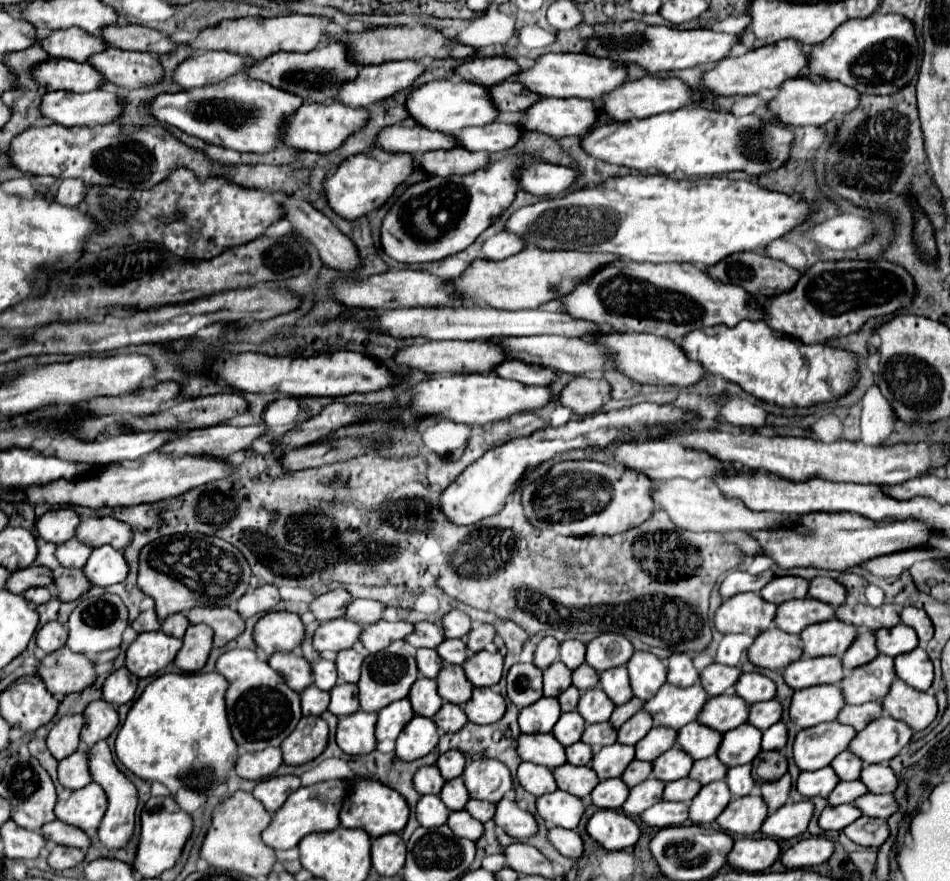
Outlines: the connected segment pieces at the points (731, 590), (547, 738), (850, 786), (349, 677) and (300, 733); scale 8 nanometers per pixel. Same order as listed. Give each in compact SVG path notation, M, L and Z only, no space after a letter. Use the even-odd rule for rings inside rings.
M730 572L720 582L720 596L726 600L740 592L758 592L768 580L770 580L770 572L760 574L760 576L752 576L748 572Z
M520 734L516 752L524 762L544 764L546 768L556 768L566 762L564 746L552 734Z
M860 780L840 782L836 786L836 790L832 790L832 794L828 796L828 804L832 804L832 806L848 804L848 802L854 802L858 796L862 796L864 792L868 792L868 790L866 790L866 786Z
M356 648L340 650L336 656L336 668L338 668L338 678L344 682L358 682L360 678L360 666L362 666L364 656Z
M320 716L300 718L296 730L282 742L282 756L286 764L298 766L322 754L328 740L328 724Z

